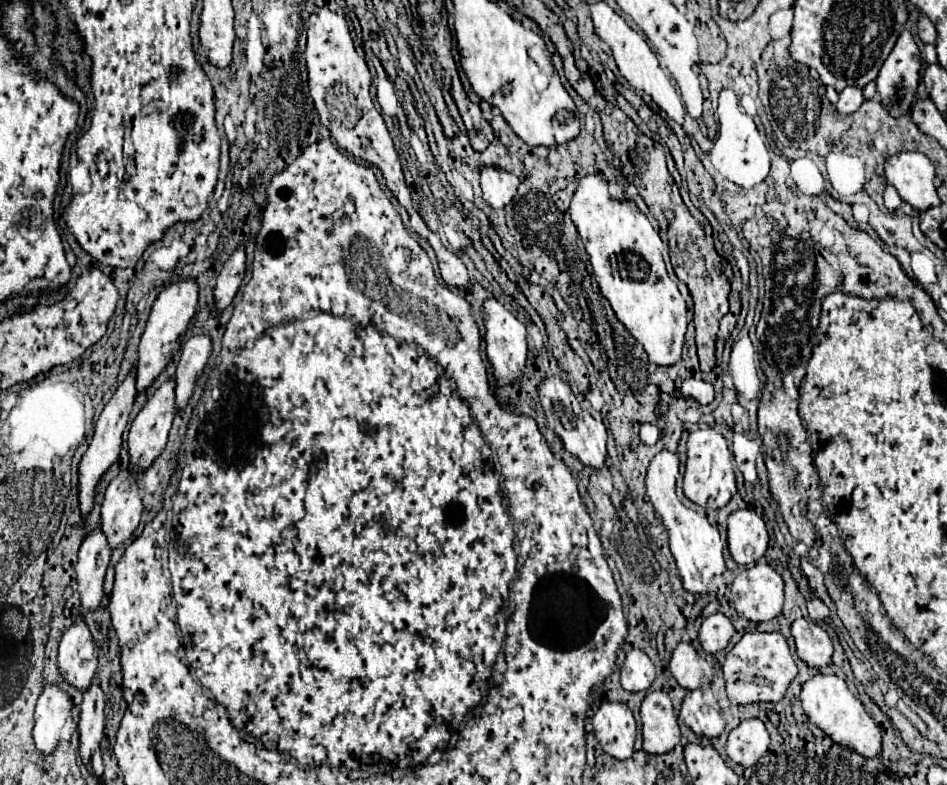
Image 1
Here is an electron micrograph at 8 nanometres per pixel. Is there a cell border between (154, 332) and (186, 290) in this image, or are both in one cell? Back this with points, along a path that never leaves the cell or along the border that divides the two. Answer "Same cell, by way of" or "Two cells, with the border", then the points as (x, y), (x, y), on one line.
Same cell, by way of (165, 315)

